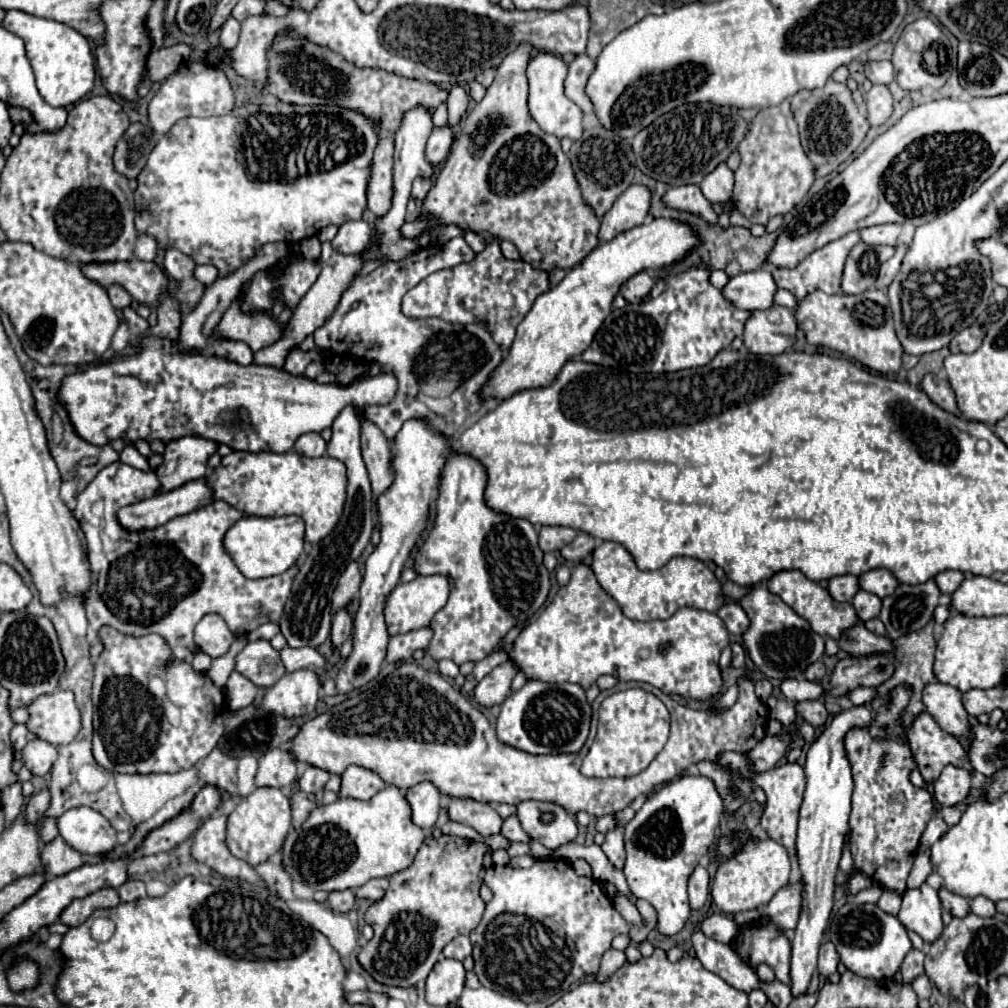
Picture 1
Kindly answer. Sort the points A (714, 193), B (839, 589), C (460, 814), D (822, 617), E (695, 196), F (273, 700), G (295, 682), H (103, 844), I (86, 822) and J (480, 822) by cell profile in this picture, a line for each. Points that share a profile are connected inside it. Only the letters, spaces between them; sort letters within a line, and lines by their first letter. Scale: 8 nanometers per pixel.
A
B
C J
D
E
F G
H I

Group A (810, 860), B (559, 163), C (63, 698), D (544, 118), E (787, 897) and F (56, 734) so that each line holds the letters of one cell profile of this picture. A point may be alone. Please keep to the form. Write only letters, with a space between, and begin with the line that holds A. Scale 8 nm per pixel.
A
B
C F
D
E

